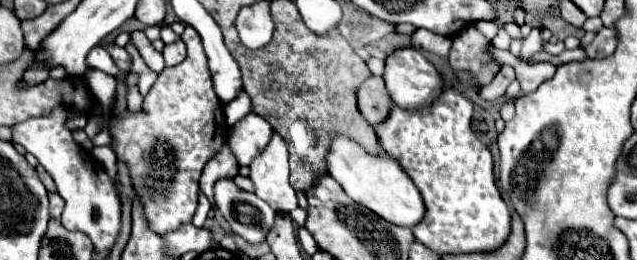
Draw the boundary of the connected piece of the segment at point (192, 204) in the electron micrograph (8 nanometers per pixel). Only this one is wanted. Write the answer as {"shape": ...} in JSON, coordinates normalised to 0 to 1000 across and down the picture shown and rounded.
{"shape":[[[292,100],[286,154],[295,185],[289,238],[251,277],[248,308],[239,323],[235,354],[226,377],[223,431],[207,438],[198,423],[182,462],[173,462],[176,569],[182,600],[195,615],[198,638],[204,646],[207,715],[229,792],[232,862],[248,900],[273,892],[286,862],[301,854],[305,815],[311,800],[311,692],[317,646],[333,600],[339,600],[342,569],[349,569],[358,515],[358,485],[352,462],[352,408],[342,385],[342,369],[336,369],[336,323],[330,323],[330,262],[323,246],[317,154],[311,154],[311,123],[298,100]]]}

